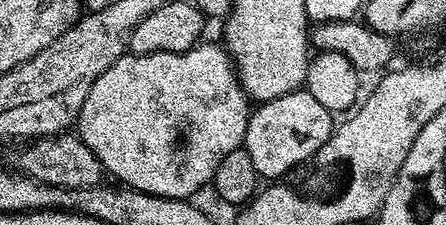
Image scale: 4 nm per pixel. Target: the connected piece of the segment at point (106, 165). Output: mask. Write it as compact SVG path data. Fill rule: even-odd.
M205 40L187 52L125 53L91 84L75 130L95 152L102 171L114 174L118 183L160 198L189 200L196 190L212 183L219 163L229 153L242 149L250 113L251 100L237 79L229 51L224 45Z

